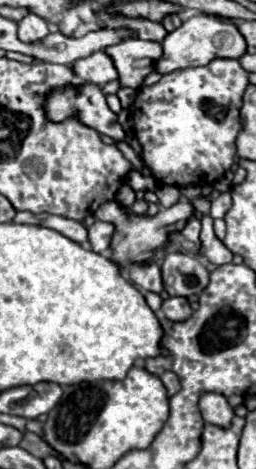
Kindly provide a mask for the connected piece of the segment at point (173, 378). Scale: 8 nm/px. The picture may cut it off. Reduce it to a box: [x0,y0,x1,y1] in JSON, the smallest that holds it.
[160,372,180,396]

